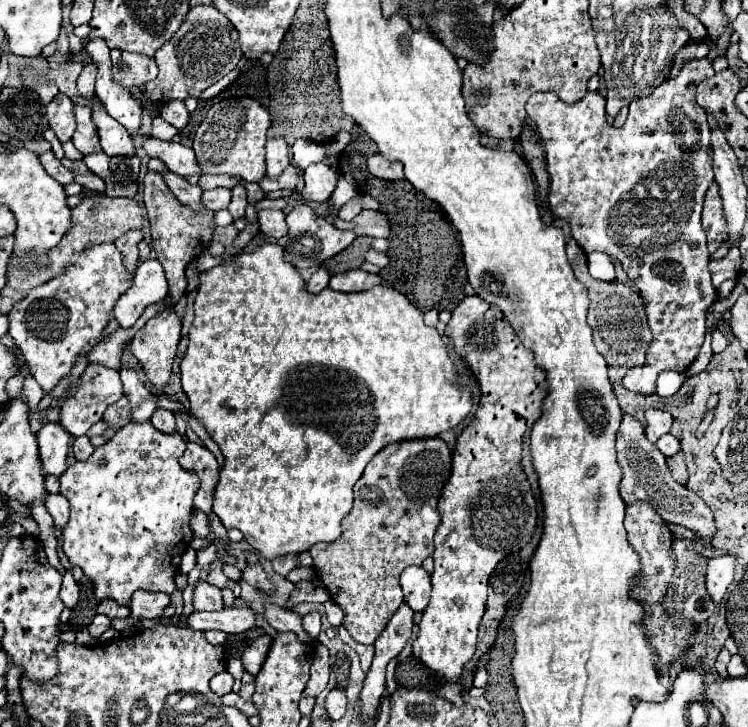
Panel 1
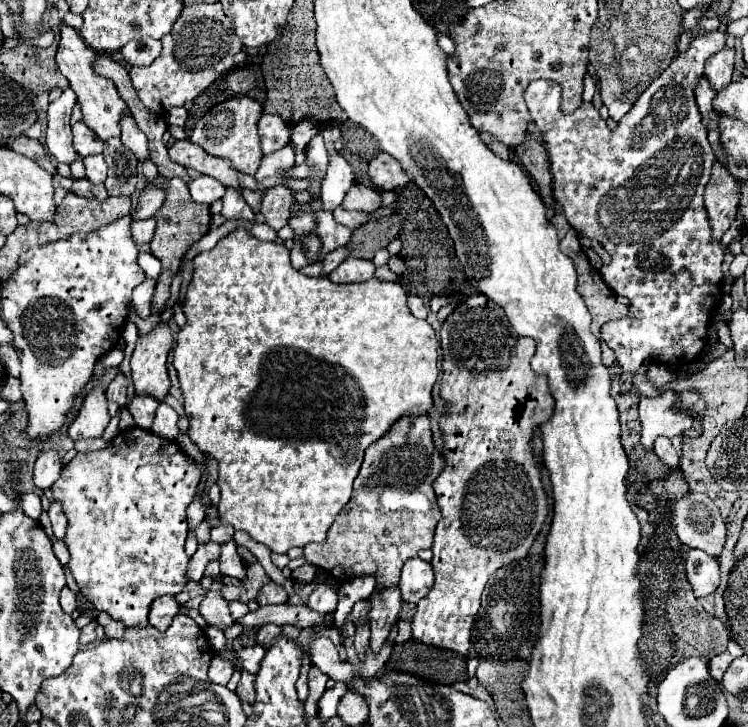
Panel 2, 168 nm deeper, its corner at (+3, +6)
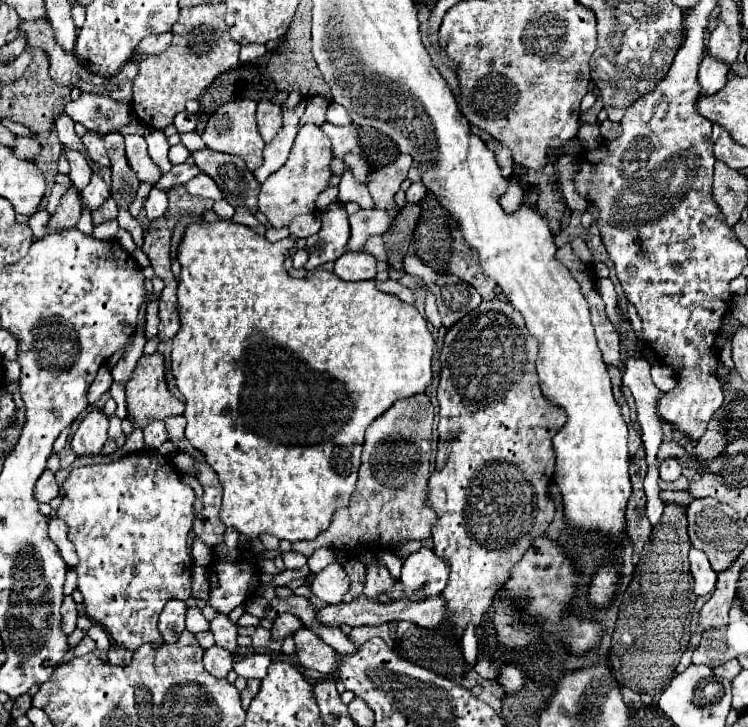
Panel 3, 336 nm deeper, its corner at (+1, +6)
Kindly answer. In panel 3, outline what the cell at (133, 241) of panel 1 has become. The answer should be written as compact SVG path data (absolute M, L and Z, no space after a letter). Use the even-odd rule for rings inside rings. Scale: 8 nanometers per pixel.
M186 163L174 165L172 171L166 173L166 175L156 183L156 187L160 187L160 189L172 189L174 185L180 185L180 183L190 181L190 179L196 177L198 173L200 173L200 169L198 169L196 165L186 165Z

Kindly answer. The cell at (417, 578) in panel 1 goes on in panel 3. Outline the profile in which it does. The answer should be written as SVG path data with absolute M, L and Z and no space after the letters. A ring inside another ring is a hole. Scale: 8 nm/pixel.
M422 547L404 561L400 581L410 599L422 599L442 593L448 583L448 573L448 563L430 547Z

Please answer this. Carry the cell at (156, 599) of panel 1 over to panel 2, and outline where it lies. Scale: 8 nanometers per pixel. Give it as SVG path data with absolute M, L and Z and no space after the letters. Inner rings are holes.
M164 595L164 597L158 597L156 601L152 601L148 621L152 627L164 631L164 629L168 629L168 625L172 623L172 617L176 613L178 613L178 603L174 601L172 595Z

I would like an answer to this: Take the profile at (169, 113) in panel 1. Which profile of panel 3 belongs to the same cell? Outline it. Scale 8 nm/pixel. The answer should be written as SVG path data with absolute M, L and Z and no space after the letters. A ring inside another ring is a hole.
M182 111L174 117L174 125L178 129L178 133L188 133L188 131L194 131L196 129L196 115L188 113L188 111Z

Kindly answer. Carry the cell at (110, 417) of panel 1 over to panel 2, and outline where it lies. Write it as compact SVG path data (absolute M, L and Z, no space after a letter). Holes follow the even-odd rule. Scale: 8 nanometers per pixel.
M118 373L116 379L106 389L106 399L114 401L118 407L124 407L128 403L128 395L126 393L128 393L128 379L122 373Z

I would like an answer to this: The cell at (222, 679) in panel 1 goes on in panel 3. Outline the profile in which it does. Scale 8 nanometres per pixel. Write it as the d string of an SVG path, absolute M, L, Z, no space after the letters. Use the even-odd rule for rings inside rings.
M214 645L210 649L204 651L204 667L206 671L210 671L214 677L226 677L232 669L232 655L230 651Z

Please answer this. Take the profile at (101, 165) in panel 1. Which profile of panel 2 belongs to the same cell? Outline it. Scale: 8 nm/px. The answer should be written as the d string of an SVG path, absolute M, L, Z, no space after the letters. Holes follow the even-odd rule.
M88 155L84 157L84 165L86 165L86 179L90 183L102 183L106 179L106 161L104 155Z

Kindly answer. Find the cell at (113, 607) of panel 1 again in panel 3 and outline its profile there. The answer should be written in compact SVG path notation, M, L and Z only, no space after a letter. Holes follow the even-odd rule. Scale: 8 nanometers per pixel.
M112 645L110 647L110 653L108 653L108 663L112 663L112 665L128 665L132 661L132 655L130 655L130 651L126 653L124 649L116 649L116 645Z

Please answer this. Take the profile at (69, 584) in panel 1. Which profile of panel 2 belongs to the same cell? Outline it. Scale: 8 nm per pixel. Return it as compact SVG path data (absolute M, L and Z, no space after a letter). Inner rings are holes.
M64 587L64 589L60 591L60 605L62 605L62 609L64 609L66 613L72 613L72 611L76 609L76 595L74 595L68 587Z

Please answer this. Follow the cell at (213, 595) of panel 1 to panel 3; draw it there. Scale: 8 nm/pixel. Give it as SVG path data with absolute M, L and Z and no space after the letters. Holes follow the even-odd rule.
M216 615L216 619L210 623L210 631L214 633L214 639L216 639L216 645L228 649L230 653L236 653L236 625L226 617L226 615Z

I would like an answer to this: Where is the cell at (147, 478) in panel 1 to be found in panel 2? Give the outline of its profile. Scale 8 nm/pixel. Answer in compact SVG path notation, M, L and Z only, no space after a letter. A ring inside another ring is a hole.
M130 427L126 431L120 431L108 447L100 449L100 451L90 451L90 453L78 453L68 465L64 465L62 469L62 475L60 479L52 485L52 495L56 501L62 503L64 507L64 513L68 517L68 529L66 529L66 537L64 537L64 543L70 551L70 563L68 563L68 569L72 571L82 595L98 609L98 611L106 611L110 613L114 619L120 619L124 621L126 627L132 627L132 625L138 625L138 627L144 627L148 625L148 609L150 609L150 603L160 597L160 595L176 595L184 589L186 585L186 565L188 565L188 555L184 553L184 541L186 541L186 535L188 535L188 523L186 523L186 507L192 503L194 495L196 495L196 485L200 481L200 475L202 475L202 469L200 465L188 457L186 453L182 453L180 445L176 441L170 441L170 439L164 439L152 431L146 431L146 429L140 429L140 427Z

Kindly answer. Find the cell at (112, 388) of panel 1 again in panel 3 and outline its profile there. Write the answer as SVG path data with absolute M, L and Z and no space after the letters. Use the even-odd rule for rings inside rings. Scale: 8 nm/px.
M94 409L80 423L78 431L72 437L70 447L78 457L80 455L98 455L106 439L108 439L108 417L100 409Z

